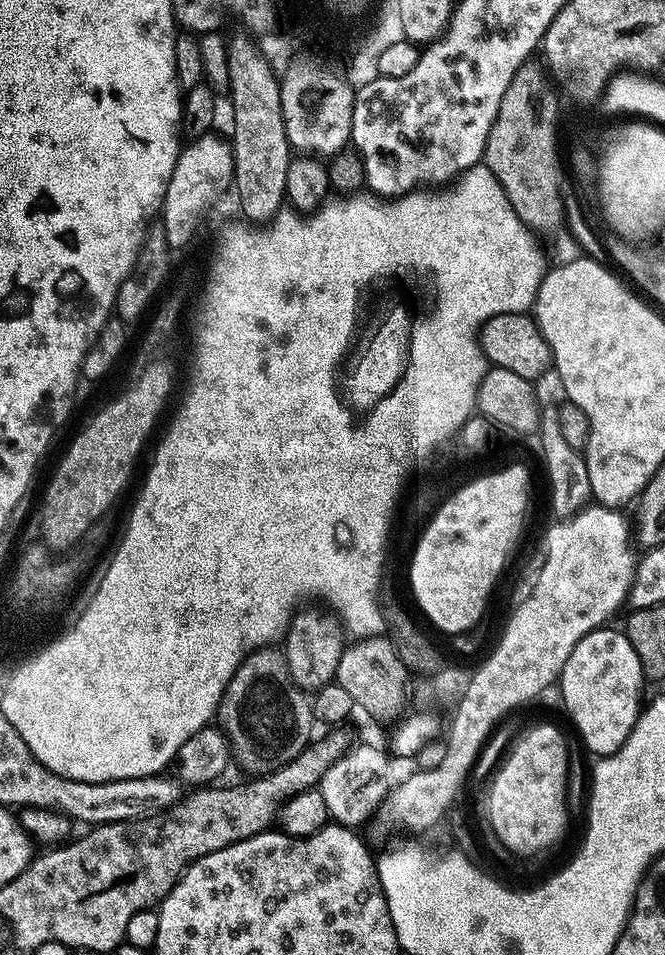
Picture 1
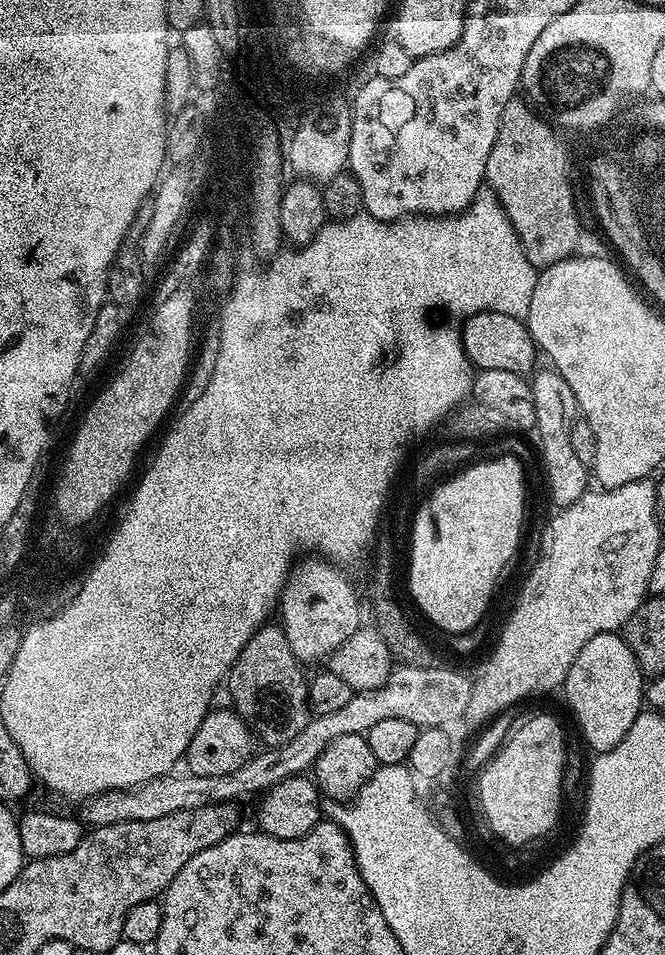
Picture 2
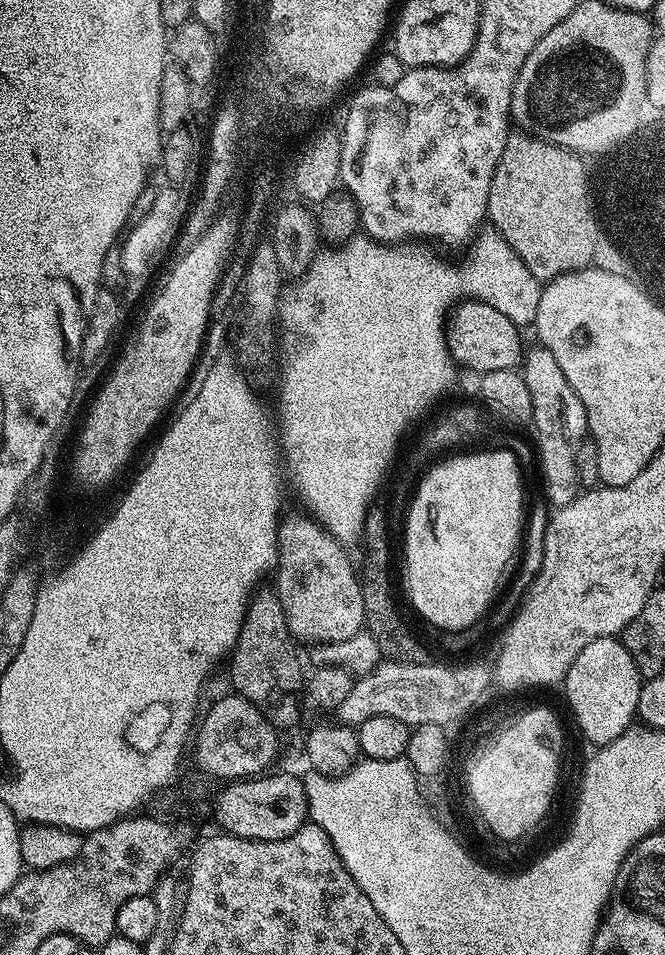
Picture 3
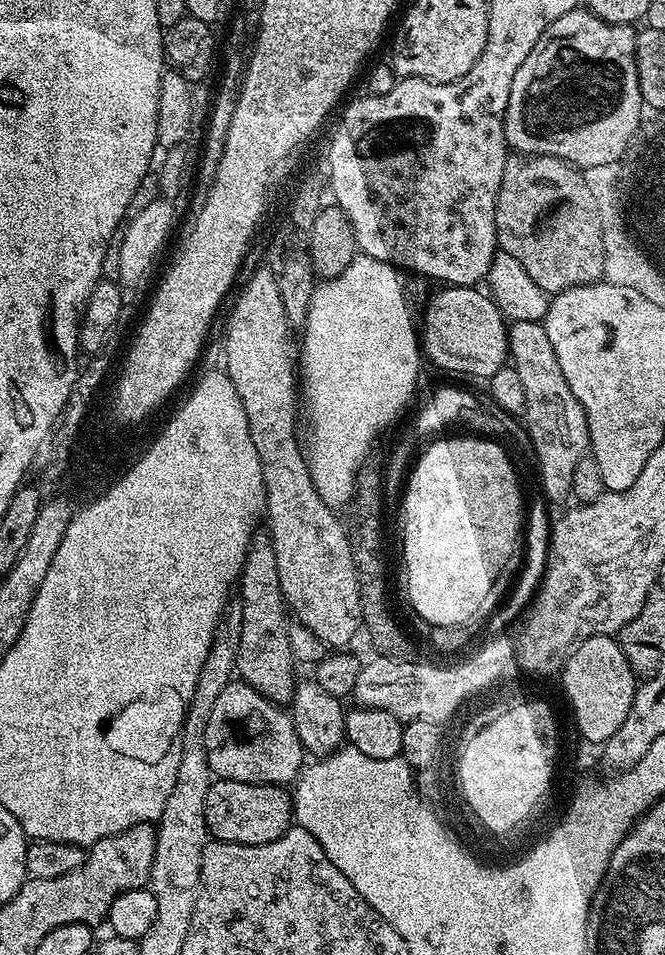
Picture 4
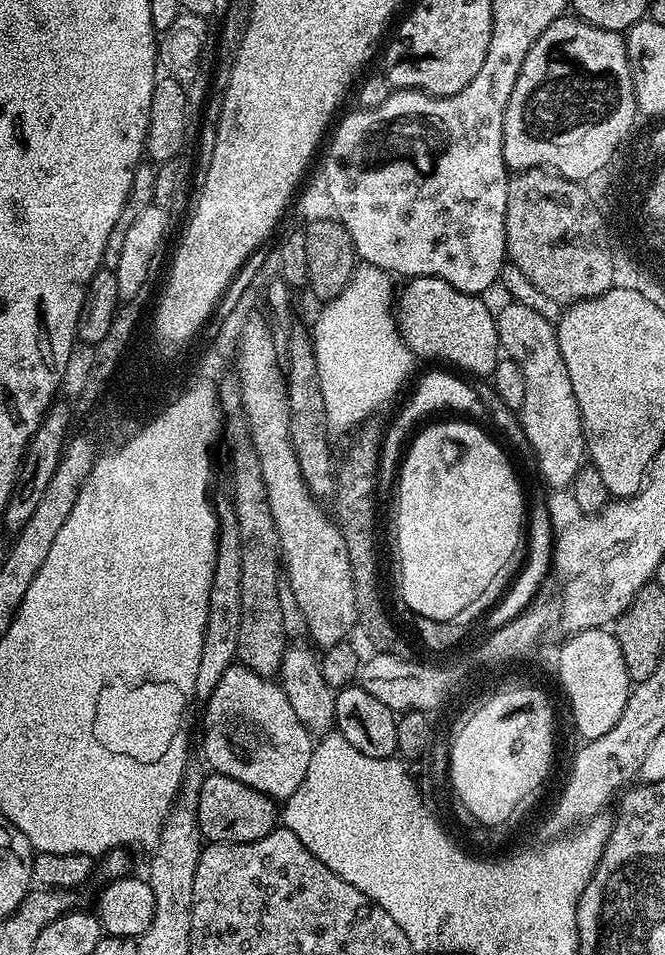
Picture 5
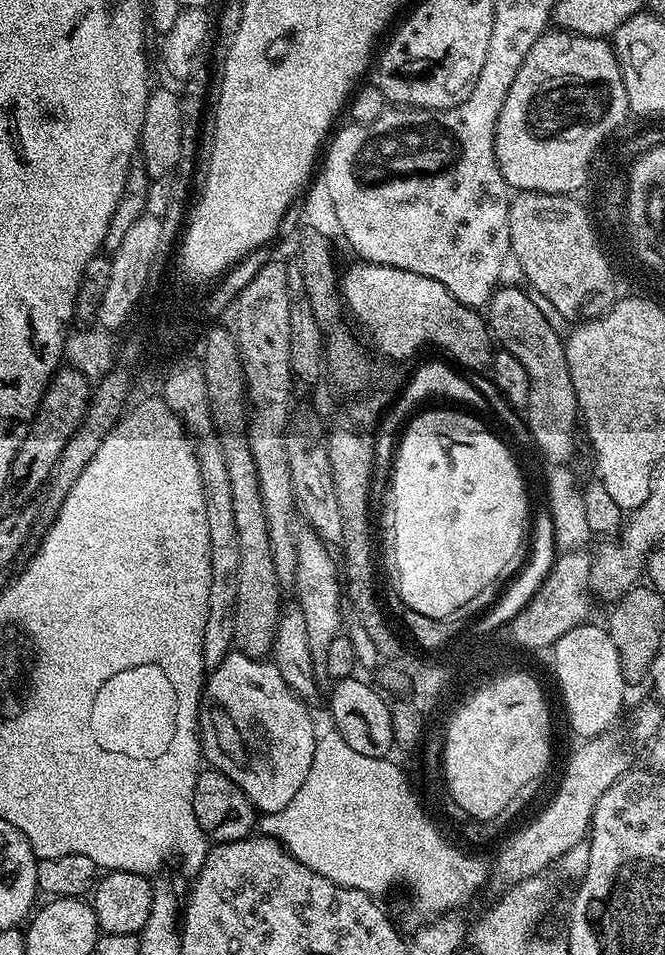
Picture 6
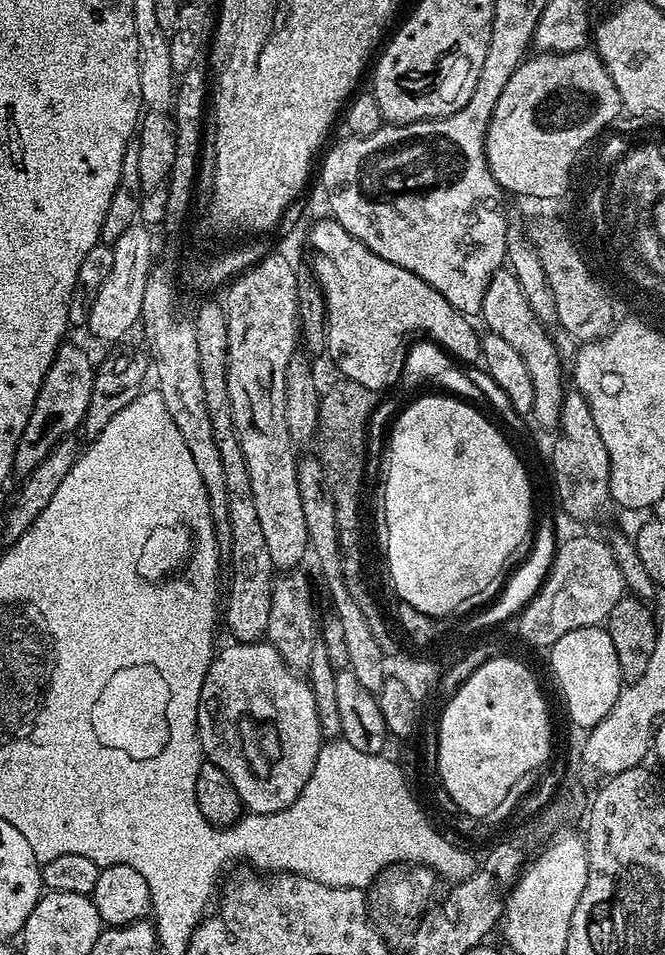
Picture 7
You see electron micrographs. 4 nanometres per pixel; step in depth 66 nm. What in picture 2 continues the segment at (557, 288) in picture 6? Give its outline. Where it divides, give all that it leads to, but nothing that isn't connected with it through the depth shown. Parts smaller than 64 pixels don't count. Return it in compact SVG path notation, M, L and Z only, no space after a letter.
M513 98L502 110L498 138L494 138L490 158L486 158L484 179L516 231L529 262L543 270L574 253L577 222L572 205L576 196L574 181L559 149L561 141L552 133L553 125L547 119L539 120L523 102Z

